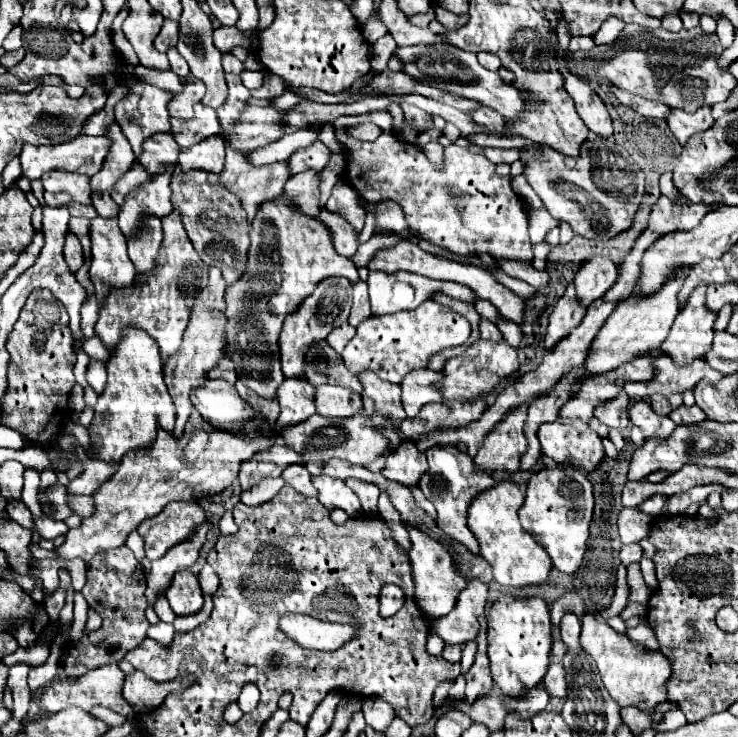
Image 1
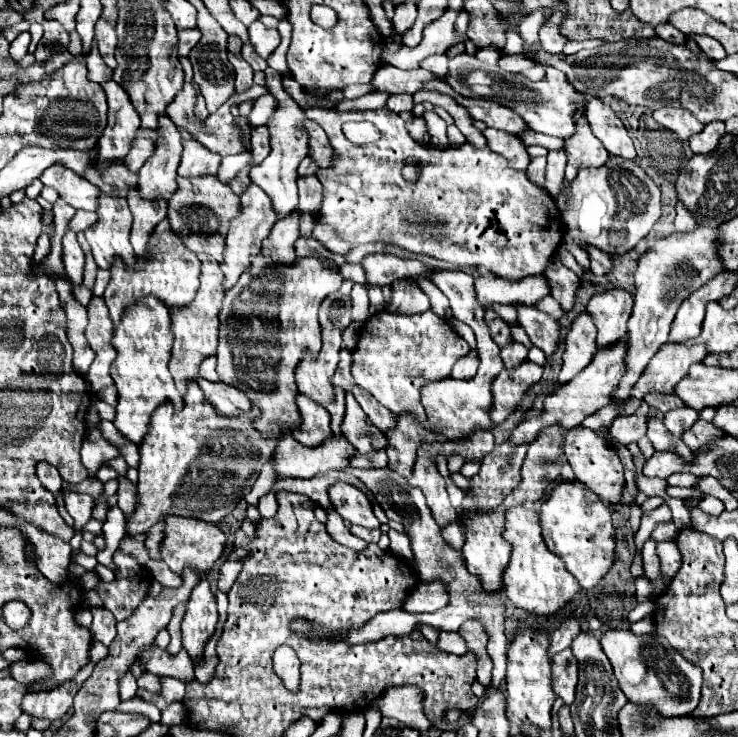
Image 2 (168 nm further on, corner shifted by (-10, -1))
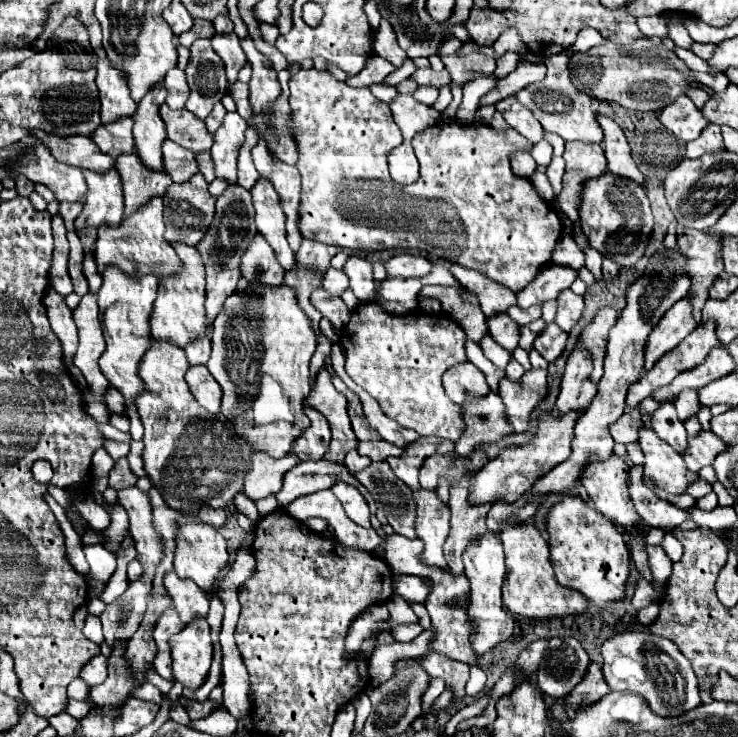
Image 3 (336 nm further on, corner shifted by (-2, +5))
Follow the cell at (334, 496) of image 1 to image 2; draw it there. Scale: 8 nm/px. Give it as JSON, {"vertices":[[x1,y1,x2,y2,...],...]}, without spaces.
{"vertices":[[338,482,330,488,330,502,344,520,360,524,364,528,380,528,380,522,372,512,372,504,362,490]]}

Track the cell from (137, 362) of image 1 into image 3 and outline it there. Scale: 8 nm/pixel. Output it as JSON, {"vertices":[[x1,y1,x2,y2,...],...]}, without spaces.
{"vertices":[[106,268,102,274,104,282,98,292,98,306,102,314,102,330,106,340,106,350,100,356,98,364,102,374,108,378,108,382,124,396,126,408,130,402,134,402,140,394,144,394,144,382,138,376,138,366,142,362,142,356,150,348,150,314,152,304,158,294,158,278,156,276,144,276,144,278,130,278,120,268]]}

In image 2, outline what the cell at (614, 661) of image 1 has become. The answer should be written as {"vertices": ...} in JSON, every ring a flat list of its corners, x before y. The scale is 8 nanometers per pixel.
{"vertices":[[610,630,600,640,620,690,636,706,652,706,662,716,688,716,700,702,702,672,674,650,666,638,656,634,636,636,630,630]]}

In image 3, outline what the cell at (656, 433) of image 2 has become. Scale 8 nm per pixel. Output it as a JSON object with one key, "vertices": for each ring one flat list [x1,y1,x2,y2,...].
{"vertices":[[642,426,638,434,638,442,646,454,644,476,654,480,658,488,672,494,682,494,686,492,686,486,690,482,698,480,698,476,686,468,682,454,678,454,674,448,670,448,670,444,660,440,650,426]]}

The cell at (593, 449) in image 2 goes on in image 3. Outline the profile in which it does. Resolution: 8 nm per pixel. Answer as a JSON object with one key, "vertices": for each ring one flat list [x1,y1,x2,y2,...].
{"vertices":[[612,454,608,460,590,460,584,468,582,468,582,474,580,474,580,482,582,486,586,488,594,508,604,514,606,518,610,518,612,522,616,522,618,526,622,526,624,530,632,530,632,526,640,520,638,512,634,512,634,504,630,500,630,494,628,494,628,470,630,466,616,454]]}

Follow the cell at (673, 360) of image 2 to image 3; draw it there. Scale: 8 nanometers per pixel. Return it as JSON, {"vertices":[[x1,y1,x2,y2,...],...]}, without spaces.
{"vertices":[[698,324,698,328,690,336,686,336,682,344,678,344,678,348,666,352,666,356,662,356,654,364,654,368,642,376,642,380,634,382,628,388,628,398,626,398,628,406,630,408,638,406,654,390,668,386,680,372,698,366,702,358,708,356,710,348,716,346,722,344,718,344,718,338,714,336,714,324]]}

